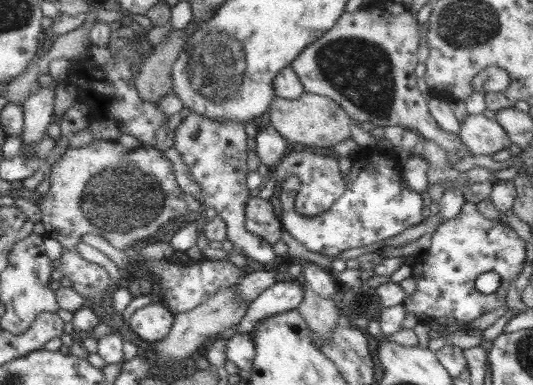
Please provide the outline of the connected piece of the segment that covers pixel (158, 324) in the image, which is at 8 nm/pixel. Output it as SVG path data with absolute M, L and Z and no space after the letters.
M151 303L136 310L129 317L131 329L147 342L167 337L174 323L174 316L163 303Z

